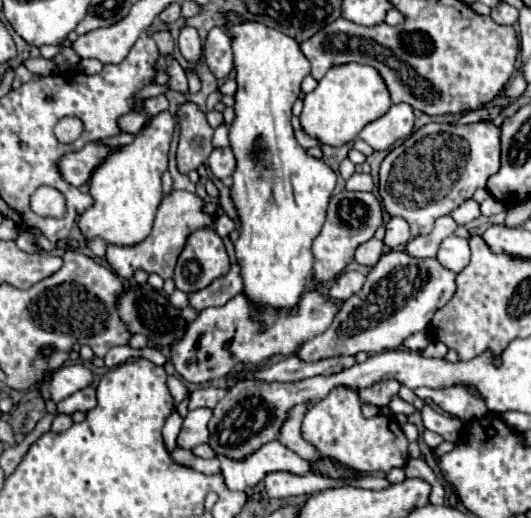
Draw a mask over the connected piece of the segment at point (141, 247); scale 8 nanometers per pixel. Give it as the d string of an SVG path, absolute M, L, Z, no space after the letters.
M172 191L170 197L164 197L160 207L158 207L158 213L156 213L156 219L154 219L154 227L150 231L150 235L132 245L132 247L124 247L124 245L108 245L106 247L106 261L108 265L122 277L122 279L130 279L134 275L136 269L144 269L148 273L158 273L162 279L168 279L172 277L174 273L174 265L176 265L176 259L186 243L186 237L204 227L204 225L214 225L214 217L206 215L202 211L202 205L204 201L200 197L196 197L194 193L188 193L188 191Z

